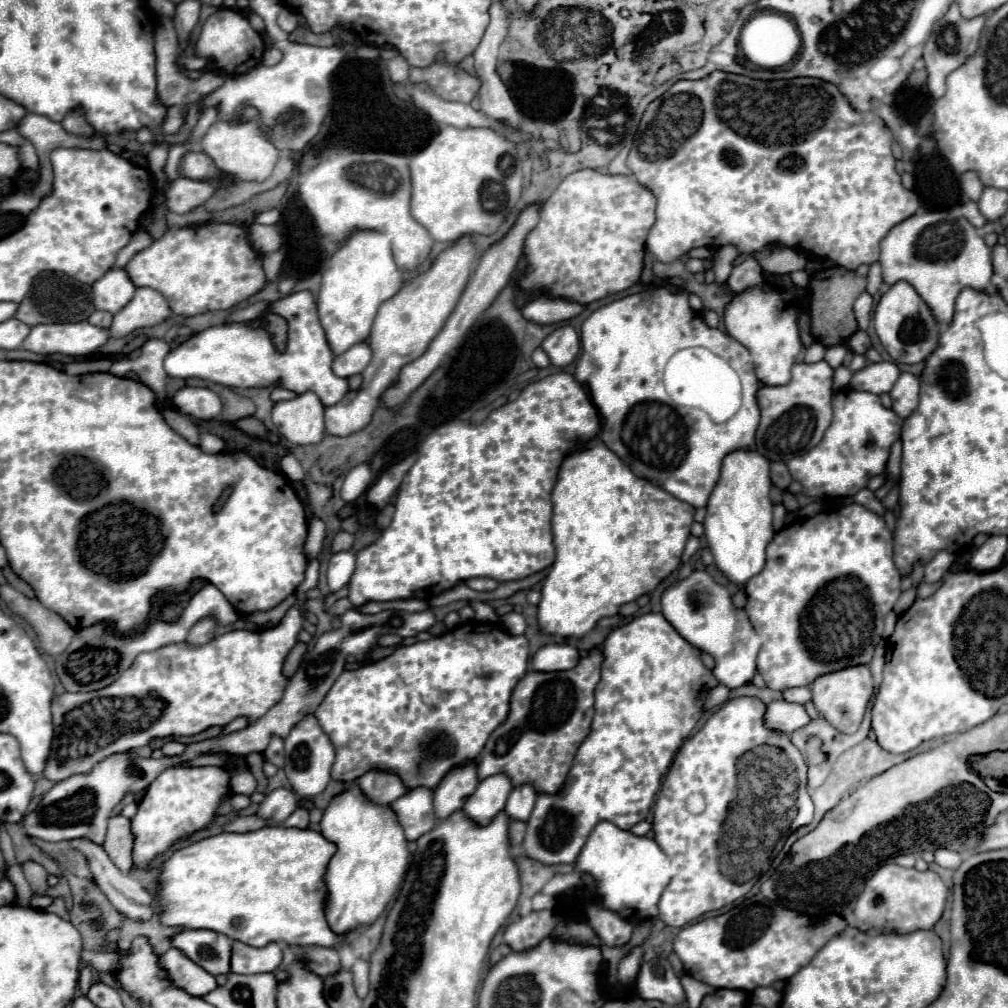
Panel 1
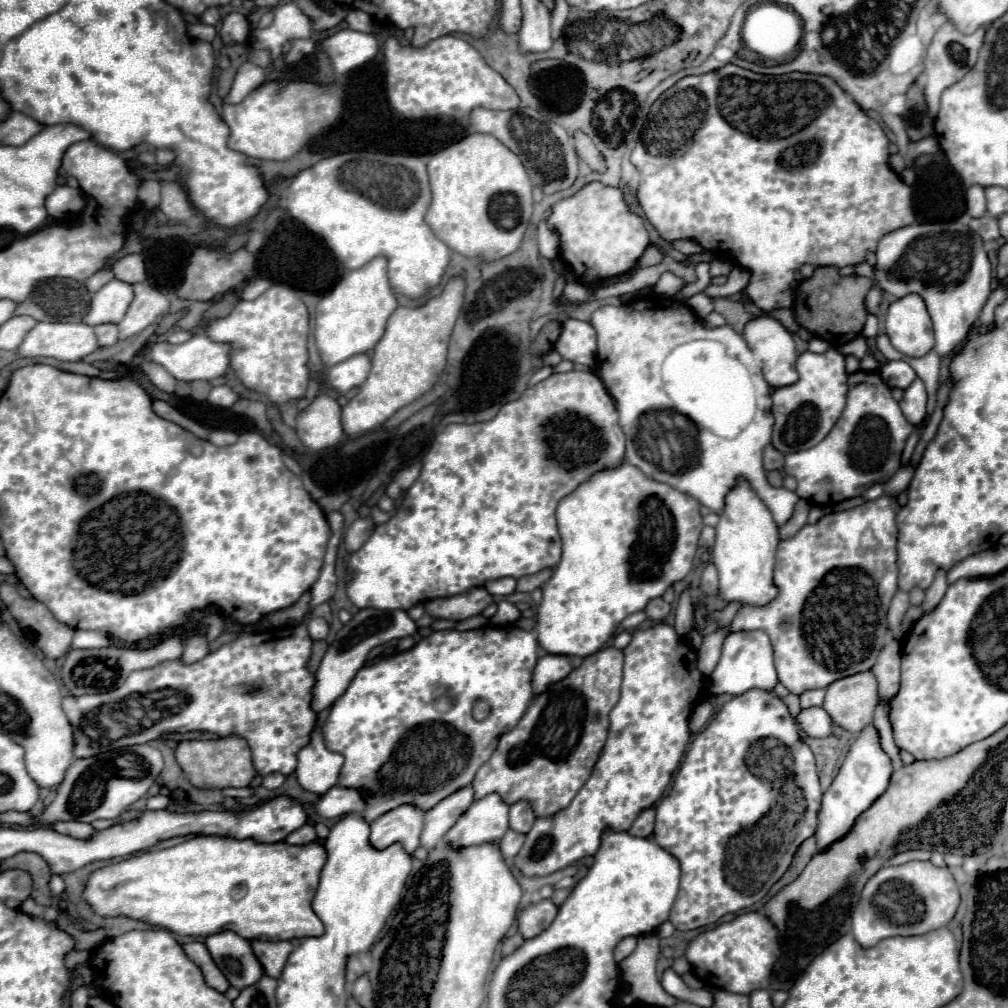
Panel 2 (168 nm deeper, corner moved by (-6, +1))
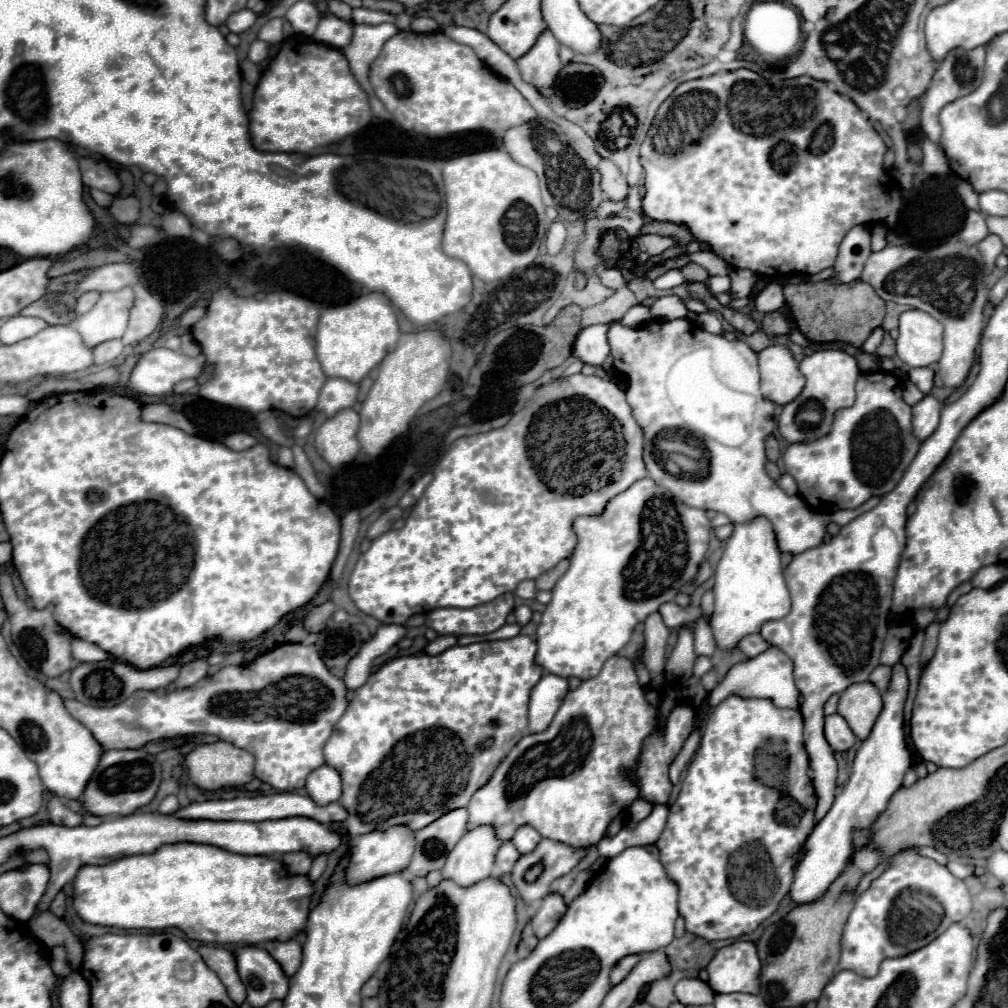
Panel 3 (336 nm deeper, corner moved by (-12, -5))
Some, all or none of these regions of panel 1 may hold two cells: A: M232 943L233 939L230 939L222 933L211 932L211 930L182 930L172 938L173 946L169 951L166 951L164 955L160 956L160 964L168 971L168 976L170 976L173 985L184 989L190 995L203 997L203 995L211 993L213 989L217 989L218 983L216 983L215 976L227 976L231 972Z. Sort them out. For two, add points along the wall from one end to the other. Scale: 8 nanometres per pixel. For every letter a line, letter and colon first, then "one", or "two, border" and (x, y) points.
A: two, border (173, 946), (194, 961), (214, 976)

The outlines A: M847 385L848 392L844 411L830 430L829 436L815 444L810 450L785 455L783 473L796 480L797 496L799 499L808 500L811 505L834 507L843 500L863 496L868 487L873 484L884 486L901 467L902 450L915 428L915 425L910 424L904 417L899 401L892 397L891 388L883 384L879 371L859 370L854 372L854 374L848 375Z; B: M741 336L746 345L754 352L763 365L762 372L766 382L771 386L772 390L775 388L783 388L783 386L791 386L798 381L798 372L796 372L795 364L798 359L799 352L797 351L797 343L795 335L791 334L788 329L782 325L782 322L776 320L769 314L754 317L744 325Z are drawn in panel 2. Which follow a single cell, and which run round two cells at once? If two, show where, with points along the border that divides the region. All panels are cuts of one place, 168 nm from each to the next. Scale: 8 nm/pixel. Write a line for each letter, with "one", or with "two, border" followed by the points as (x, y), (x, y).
A: one
B: one

